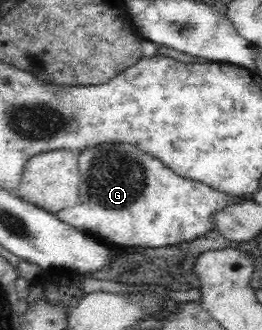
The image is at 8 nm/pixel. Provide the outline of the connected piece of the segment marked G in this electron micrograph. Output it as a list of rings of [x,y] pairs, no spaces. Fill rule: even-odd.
[[[102,142],[98,146],[90,146],[79,153],[78,163],[81,177],[78,203],[61,209],[55,216],[66,225],[92,234],[106,245],[112,244],[114,247],[161,248],[193,240],[212,231],[210,216],[214,211],[238,202],[233,195],[214,190],[204,182],[182,178],[152,154],[145,153],[138,146],[126,145],[125,142]]]

